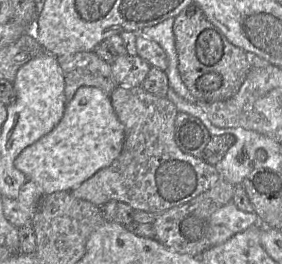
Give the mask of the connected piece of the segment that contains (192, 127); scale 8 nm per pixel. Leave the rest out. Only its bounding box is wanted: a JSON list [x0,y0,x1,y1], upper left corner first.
[174,112,211,157]

